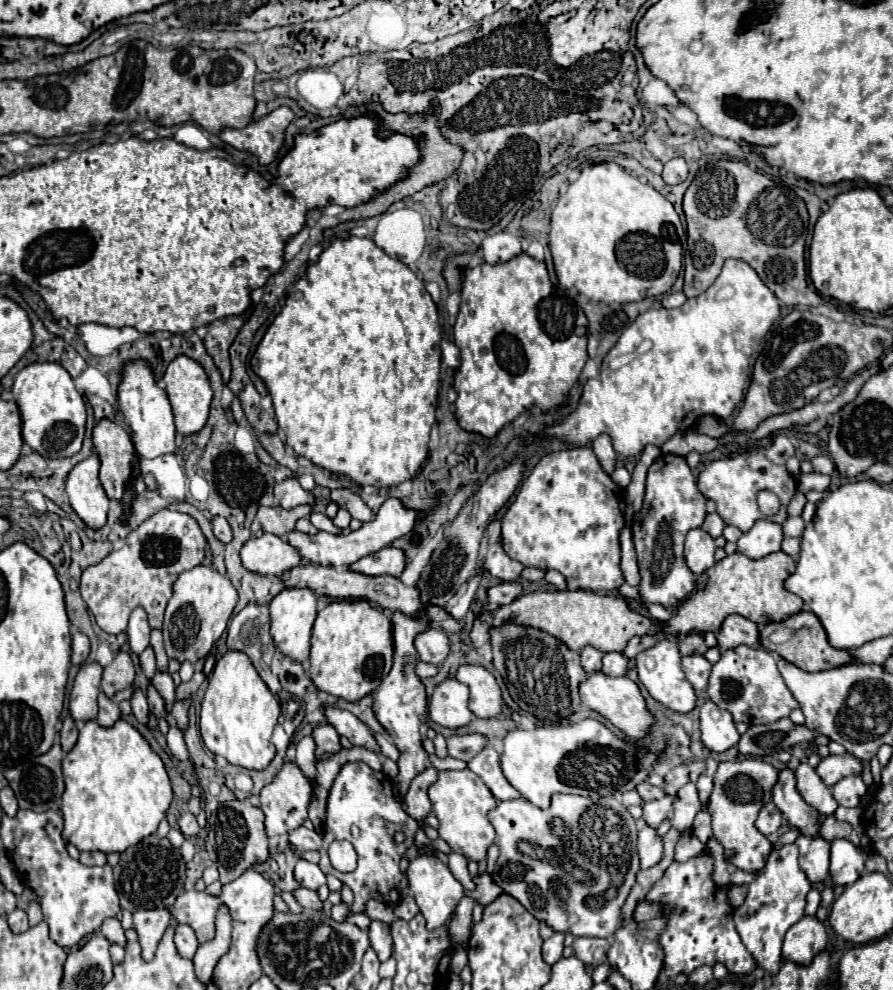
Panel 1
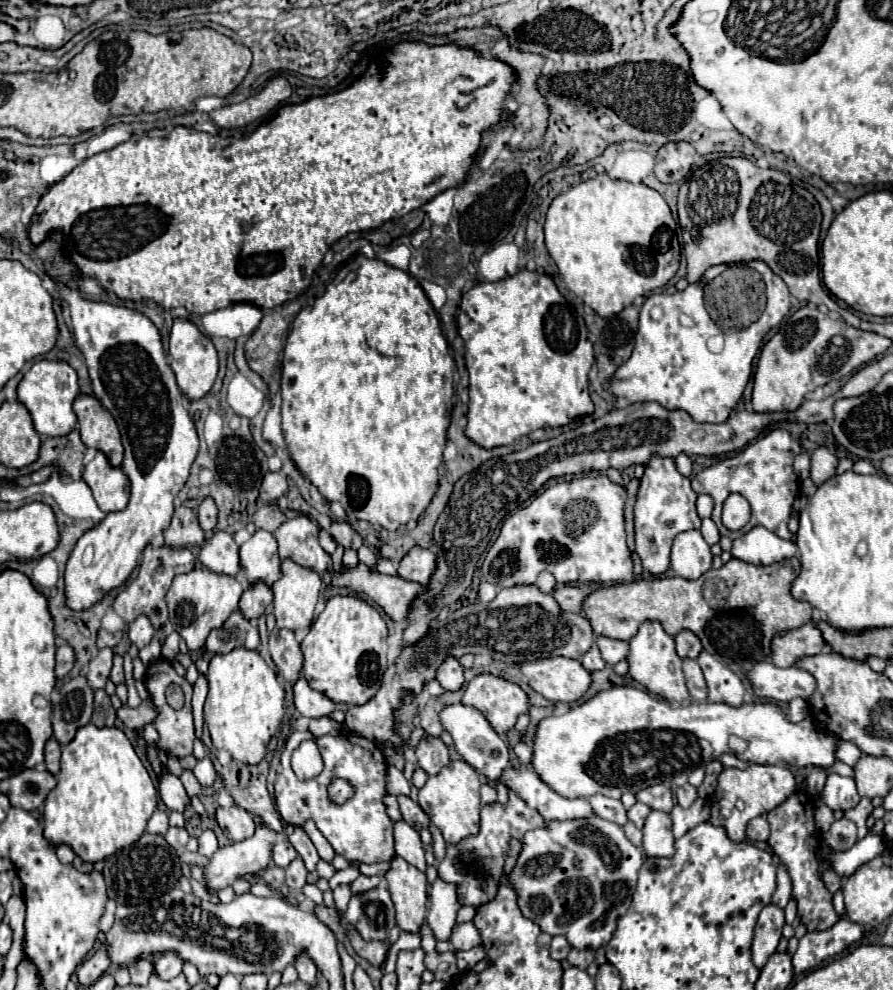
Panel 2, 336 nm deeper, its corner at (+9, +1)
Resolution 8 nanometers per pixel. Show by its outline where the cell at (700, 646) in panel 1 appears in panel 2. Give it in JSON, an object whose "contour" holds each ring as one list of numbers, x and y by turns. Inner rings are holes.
{"contour":[[681,631,679,635,675,635,675,645,677,645,677,655,681,659,685,659,685,657,695,659,703,649,701,641,691,631]]}

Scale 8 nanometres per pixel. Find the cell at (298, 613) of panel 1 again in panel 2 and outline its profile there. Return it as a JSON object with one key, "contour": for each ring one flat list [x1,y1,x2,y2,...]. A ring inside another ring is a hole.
{"contour":[[285,559,281,563,281,571,283,571,283,577,279,581,273,583,273,595,275,595,275,601,273,601,273,615,277,619,277,627,285,627,285,629,291,629,291,631,305,631,313,625,313,619,315,619,315,607,317,607,317,601,319,601,319,591,321,591,321,577,311,571,311,569,305,569,289,559]]}

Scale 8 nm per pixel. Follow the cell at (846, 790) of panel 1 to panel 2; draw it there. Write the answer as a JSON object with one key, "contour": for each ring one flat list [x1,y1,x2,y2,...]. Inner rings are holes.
{"contour":[[827,775,825,789,821,793,821,799,829,809,853,809,859,803,859,793,855,787,853,777,841,777,841,775]]}

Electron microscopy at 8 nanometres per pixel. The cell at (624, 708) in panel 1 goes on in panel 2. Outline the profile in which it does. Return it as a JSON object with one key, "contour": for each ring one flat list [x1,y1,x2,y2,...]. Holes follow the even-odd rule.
{"contour":[[567,657,533,661,523,665,521,671,531,687,549,701,577,701,591,685,591,673,579,661]]}

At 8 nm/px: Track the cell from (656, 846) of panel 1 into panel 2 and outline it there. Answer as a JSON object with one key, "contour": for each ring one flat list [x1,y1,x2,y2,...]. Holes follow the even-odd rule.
{"contour":[[651,811,643,827,643,851,649,857,673,857,671,819,663,811]]}

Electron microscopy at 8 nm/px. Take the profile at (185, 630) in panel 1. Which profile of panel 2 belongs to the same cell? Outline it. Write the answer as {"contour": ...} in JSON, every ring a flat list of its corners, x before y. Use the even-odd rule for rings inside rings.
{"contour":[[193,569,191,573,181,573,173,579,173,585,167,593,167,607,169,607,169,621,173,629,181,635,187,643,189,651,197,651,205,645,205,639,211,629,221,627,225,619,237,609,241,599,243,587,235,577,219,575,209,569]]}

